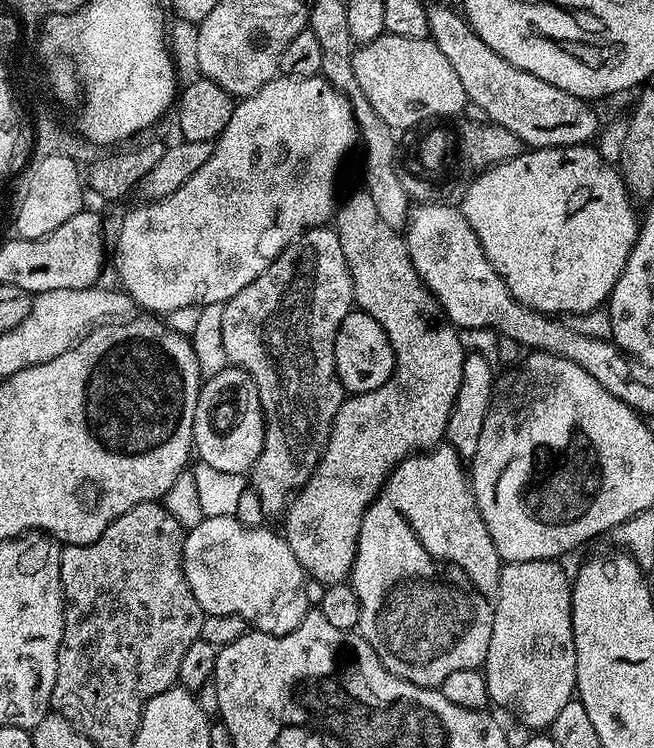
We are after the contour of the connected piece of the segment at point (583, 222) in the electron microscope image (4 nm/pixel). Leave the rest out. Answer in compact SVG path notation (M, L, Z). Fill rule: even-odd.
M587 144L578 146L566 146L565 148L534 148L525 150L519 156L510 158L501 164L495 164L493 168L485 168L475 177L476 180L464 192L464 201L458 204L464 213L466 222L470 222L470 230L478 234L478 242L494 270L506 282L510 294L518 302L522 302L528 308L545 314L564 314L560 312L592 312L596 307L607 301L608 295L614 290L614 282L622 274L626 262L630 258L630 250L634 246L638 235L638 212L632 209L633 197L629 196L628 188L619 171L612 168L595 152L595 147Z

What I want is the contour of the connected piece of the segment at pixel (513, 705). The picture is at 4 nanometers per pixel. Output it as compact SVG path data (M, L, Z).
M554 560L505 563L498 578L498 602L494 610L494 630L490 630L490 650L482 671L493 705L513 712L519 723L531 730L551 729L554 718L576 691L576 651L572 629L572 580L563 563Z

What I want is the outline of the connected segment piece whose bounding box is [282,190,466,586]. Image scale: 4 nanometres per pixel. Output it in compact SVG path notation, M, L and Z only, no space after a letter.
M360 190L345 200L343 197L334 213L334 227L342 242L342 254L346 254L355 307L370 314L370 318L386 330L396 355L396 365L388 381L378 386L378 390L357 392L344 399L332 423L332 432L328 435L328 445L324 447L322 458L316 463L308 481L292 497L282 516L282 535L290 550L305 573L325 586L349 579L362 518L384 487L388 473L394 471L407 456L427 452L444 440L446 422L450 418L454 398L458 398L458 386L462 386L462 366L466 355L466 347L460 341L461 333L442 315L436 297L414 270L403 235L382 222L374 206L374 198L370 198L367 190Z

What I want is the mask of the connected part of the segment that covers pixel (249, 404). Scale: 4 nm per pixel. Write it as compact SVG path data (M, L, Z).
M225 366L218 374L207 377L200 385L198 406L194 410L192 447L199 463L214 466L214 470L226 470L226 474L247 473L254 466L258 454L262 454L263 441L264 411L254 378L250 378L248 372L235 366Z

